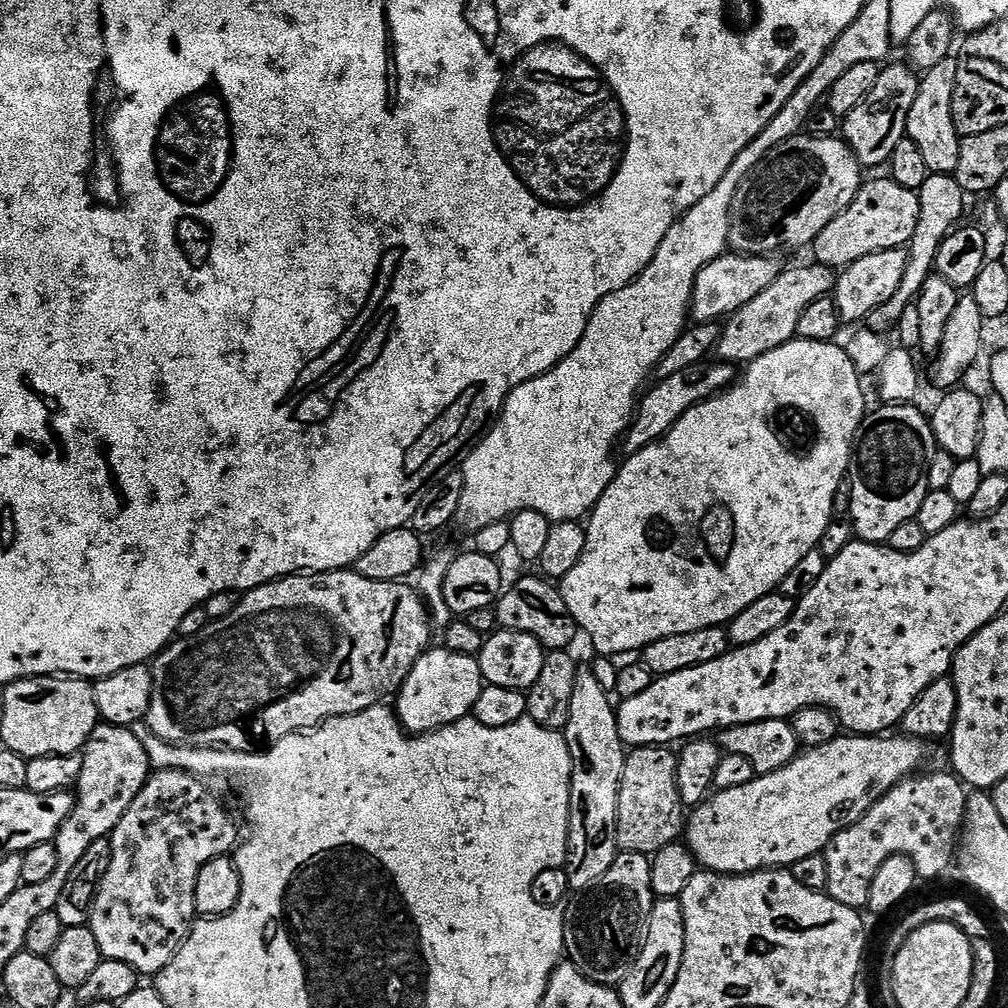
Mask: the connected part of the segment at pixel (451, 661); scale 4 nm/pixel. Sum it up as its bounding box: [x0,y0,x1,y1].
[394,646,484,732]

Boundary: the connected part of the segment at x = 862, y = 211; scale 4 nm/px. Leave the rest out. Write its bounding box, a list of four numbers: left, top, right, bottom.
[810,178,920,270]

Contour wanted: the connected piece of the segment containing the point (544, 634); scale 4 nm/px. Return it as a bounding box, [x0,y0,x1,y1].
[494,576,578,650]

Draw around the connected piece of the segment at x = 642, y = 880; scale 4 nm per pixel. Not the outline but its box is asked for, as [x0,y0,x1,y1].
[563,852,654,986]

